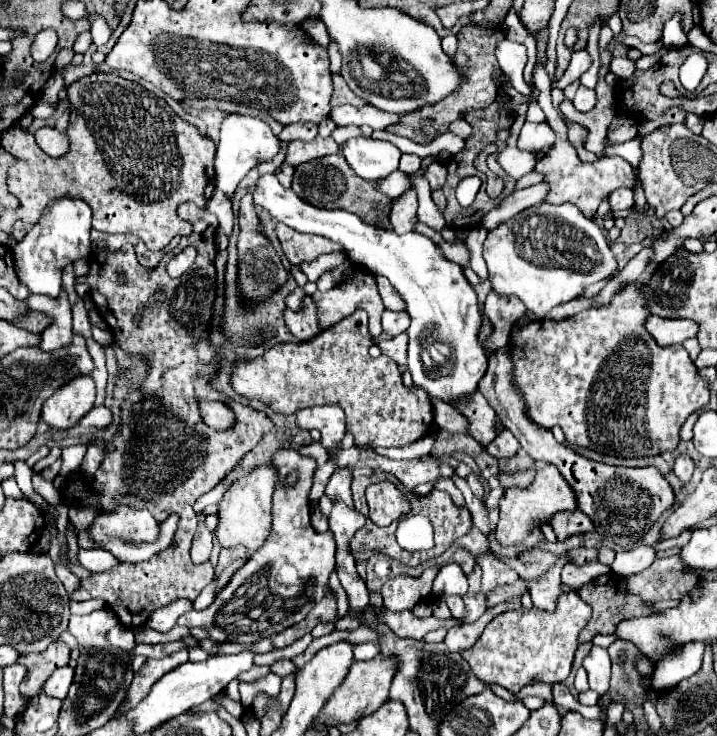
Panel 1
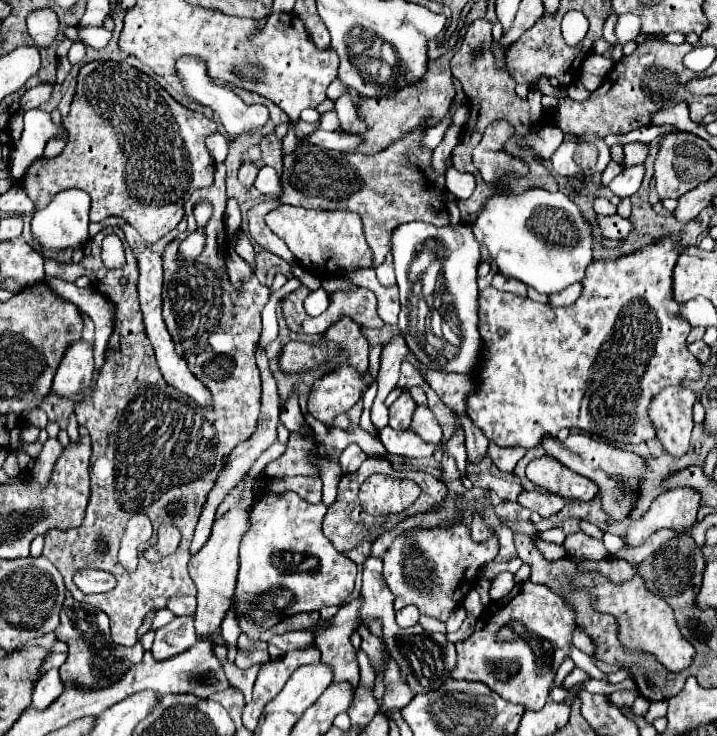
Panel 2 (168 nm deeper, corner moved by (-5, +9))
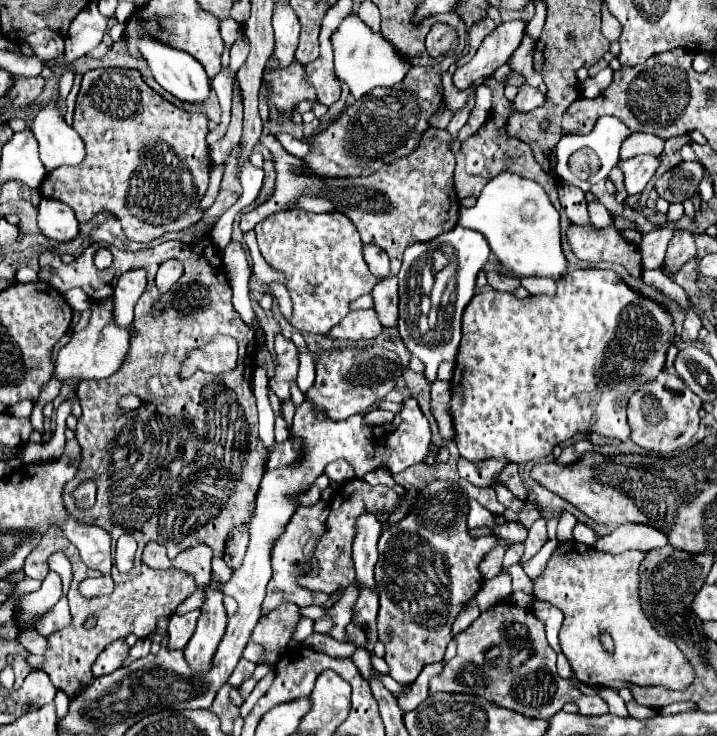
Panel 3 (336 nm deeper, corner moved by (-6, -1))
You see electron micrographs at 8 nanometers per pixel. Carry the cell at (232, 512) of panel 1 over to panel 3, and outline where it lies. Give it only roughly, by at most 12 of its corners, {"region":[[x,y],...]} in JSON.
{"region":[[209,582],[197,630],[183,648],[195,672],[209,672],[227,616]]}

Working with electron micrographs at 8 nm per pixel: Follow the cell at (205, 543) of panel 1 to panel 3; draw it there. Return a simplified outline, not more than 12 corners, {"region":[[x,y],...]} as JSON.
{"region":[[199,544],[171,566],[193,574],[195,586],[211,580],[211,550]]}

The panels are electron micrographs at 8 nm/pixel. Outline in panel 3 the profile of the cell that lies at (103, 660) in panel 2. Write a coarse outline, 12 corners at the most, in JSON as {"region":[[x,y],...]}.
{"region":[[67,596],[41,618],[37,632],[49,636],[51,632],[69,626],[71,614]]}

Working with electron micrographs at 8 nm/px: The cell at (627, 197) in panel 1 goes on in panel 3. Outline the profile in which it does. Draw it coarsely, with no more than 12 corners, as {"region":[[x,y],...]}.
{"region":[[659,156],[619,160],[629,194],[639,194],[661,164]]}

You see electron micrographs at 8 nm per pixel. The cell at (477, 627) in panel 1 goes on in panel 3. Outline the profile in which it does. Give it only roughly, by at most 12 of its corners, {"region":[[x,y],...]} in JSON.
{"region":[[505,568],[483,582],[477,592],[479,608],[487,610],[511,592],[511,576]]}

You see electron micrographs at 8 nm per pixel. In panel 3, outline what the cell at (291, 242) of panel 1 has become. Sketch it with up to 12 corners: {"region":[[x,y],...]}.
{"region":[[275,212],[255,226],[285,274],[289,324],[329,334],[385,280],[341,212]]}

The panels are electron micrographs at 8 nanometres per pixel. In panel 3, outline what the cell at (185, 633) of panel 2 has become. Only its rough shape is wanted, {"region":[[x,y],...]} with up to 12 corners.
{"region":[[199,608],[171,616],[169,648],[183,650],[195,632]]}

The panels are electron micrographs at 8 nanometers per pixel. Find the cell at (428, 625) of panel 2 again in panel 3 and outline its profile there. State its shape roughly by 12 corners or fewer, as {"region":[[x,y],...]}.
{"region":[[475,598],[468,601],[453,623],[451,635],[465,630],[481,612]]}

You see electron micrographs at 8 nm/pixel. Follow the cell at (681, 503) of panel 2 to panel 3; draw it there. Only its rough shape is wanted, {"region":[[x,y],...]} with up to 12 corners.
{"region":[[623,524],[599,536],[595,550],[649,552],[667,538],[647,524]]}

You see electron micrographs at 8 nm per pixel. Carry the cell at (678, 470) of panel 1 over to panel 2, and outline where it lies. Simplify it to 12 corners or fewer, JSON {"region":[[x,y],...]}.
{"region":[[668,386],[654,396],[650,416],[668,454],[690,448],[696,394]]}

